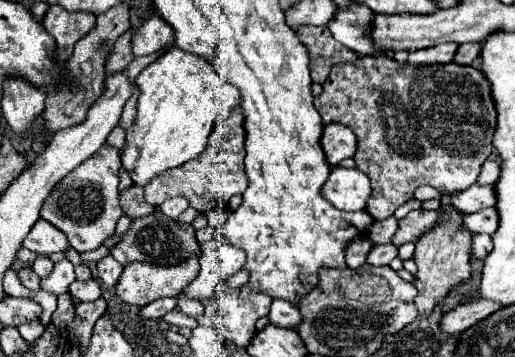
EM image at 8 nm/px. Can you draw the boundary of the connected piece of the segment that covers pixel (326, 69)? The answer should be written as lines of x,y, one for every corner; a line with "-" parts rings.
304,25
298,27
298,37
306,45
310,53
310,67
312,67
312,79
316,83
324,83
330,75
330,69
338,63
352,63
358,59
358,53
338,43
328,27
312,27

